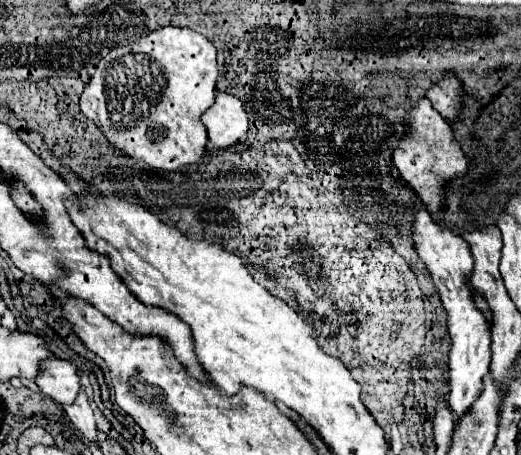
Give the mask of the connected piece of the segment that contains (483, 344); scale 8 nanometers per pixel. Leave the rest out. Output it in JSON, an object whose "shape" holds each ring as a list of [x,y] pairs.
{"shape":[[[413,196],[413,244],[419,260],[425,264],[425,270],[431,274],[441,304],[447,312],[447,326],[451,334],[451,352],[449,352],[449,374],[451,374],[451,392],[449,406],[457,418],[465,416],[471,404],[483,392],[483,376],[489,372],[491,362],[491,334],[489,324],[483,314],[477,310],[471,300],[471,292],[465,286],[465,276],[473,272],[473,256],[469,244],[447,228],[441,228],[425,212],[425,206]]]}

